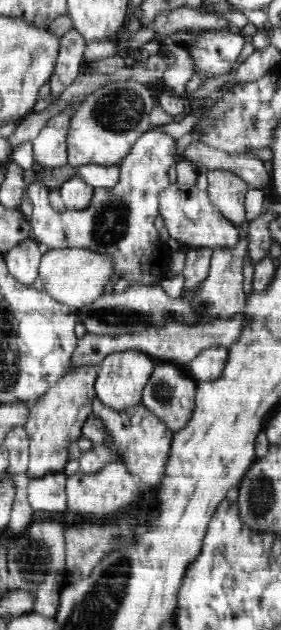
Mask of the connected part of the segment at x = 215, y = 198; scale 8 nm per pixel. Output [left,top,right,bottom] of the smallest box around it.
[205,169,248,225]

